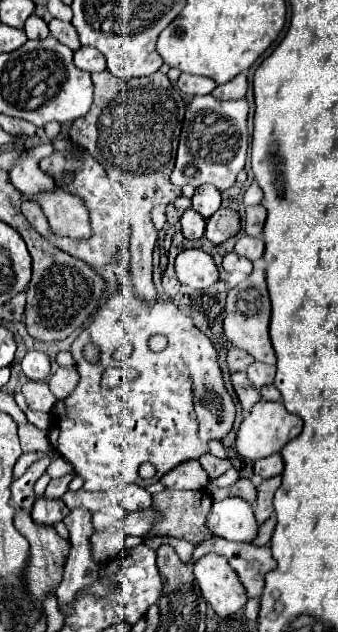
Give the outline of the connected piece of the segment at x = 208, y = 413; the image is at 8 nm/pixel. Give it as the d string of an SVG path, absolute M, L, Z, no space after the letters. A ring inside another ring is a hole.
M125 277L119 283L119 289L111 293L103 301L103 305L93 313L91 323L73 341L71 355L75 357L75 369L81 379L65 399L53 405L49 413L51 415L49 441L53 449L73 465L75 473L85 479L83 489L87 489L87 485L93 485L91 491L107 491L111 487L127 485L127 483L135 483L139 487L157 483L173 467L185 461L199 459L201 455L209 453L209 447L207 447L209 441L213 439L221 441L233 427L235 401L225 389L225 381L219 367L219 353L215 345L209 341L209 337L203 331L199 331L193 325L191 317L183 315L171 301L155 299L153 303L147 303L135 297L129 277ZM157 333L163 333L169 339L167 347L159 353L147 347L147 339ZM87 343L99 345L101 365L91 365L83 359L81 351ZM107 367L133 369L137 375L115 389L103 389L101 377ZM145 461L157 467L157 475L153 479L141 479L137 473L139 465Z

